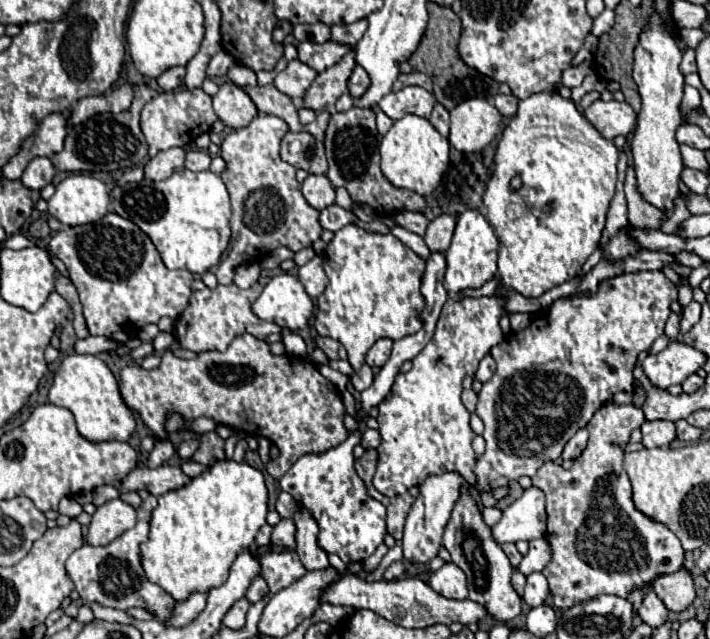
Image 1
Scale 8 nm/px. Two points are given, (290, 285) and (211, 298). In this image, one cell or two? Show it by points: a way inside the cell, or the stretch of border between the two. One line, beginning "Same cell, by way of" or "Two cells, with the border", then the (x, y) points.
Two cells, with the border (270, 279), (261, 295), (253, 303), (252, 310), (259, 319), (277, 323), (282, 328)

